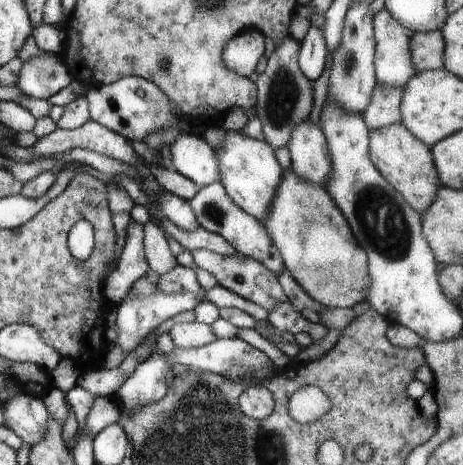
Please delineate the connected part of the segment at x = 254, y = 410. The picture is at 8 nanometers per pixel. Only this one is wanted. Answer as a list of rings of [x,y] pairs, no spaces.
[[[254,382],[240,395],[242,412],[252,419],[265,419],[274,412],[275,400],[265,383]]]

